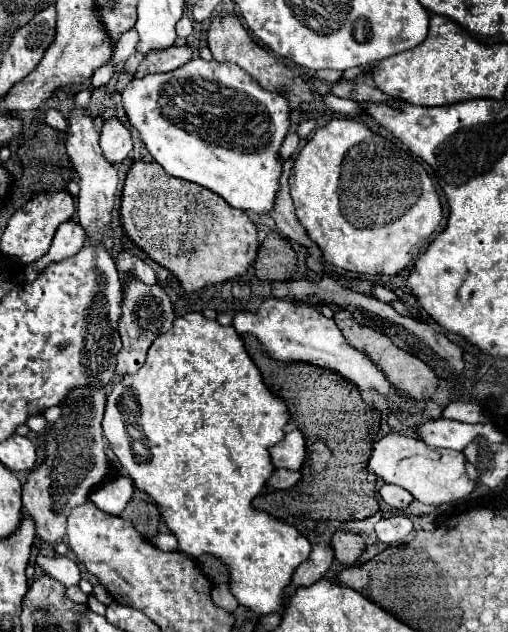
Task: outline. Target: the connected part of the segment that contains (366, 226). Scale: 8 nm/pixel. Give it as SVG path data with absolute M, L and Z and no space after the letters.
M335 118L315 130L295 158L289 184L295 216L305 226L307 236L319 246L323 260L351 272L387 276L403 272L427 248L443 218L433 182L417 158L401 142L375 134L363 122L355 120Z

